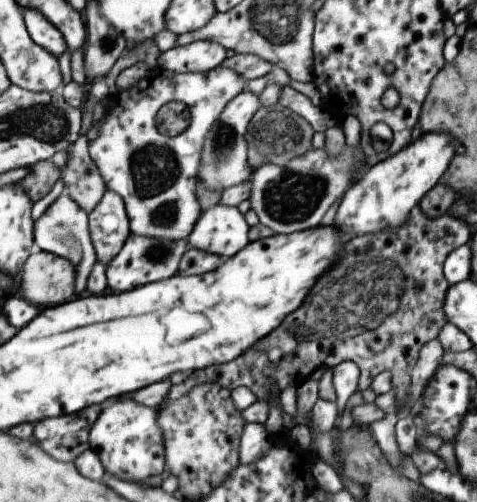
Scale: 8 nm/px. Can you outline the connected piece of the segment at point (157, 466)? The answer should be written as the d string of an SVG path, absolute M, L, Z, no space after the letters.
M120 398L98 414L87 434L88 446L110 476L124 482L141 483L150 476L158 476L165 469L160 428L156 426L156 412L157 409L140 406L132 398Z

